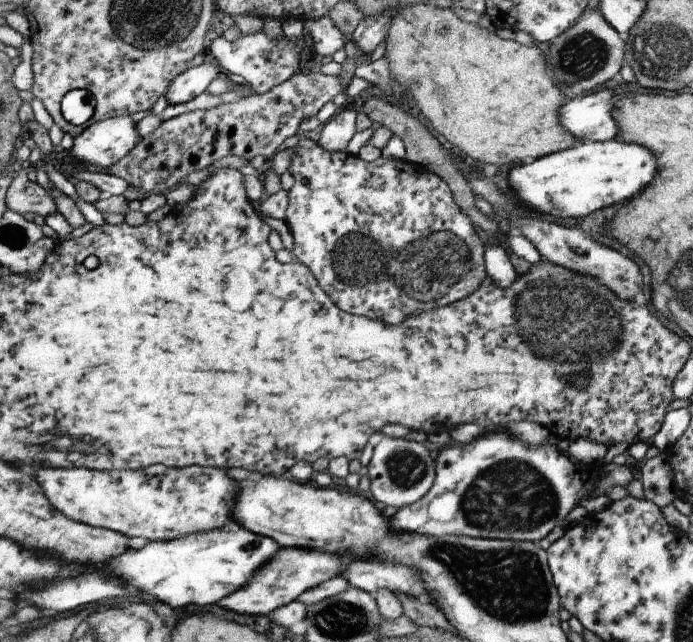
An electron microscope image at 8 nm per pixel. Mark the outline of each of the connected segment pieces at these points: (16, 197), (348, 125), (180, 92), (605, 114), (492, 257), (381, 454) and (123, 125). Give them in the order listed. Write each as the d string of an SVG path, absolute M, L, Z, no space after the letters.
M18 173L8 187L6 198L7 207L21 215L25 212L50 216L58 211L56 201L38 183L31 182L28 175Z
M352 108L334 114L320 132L319 145L330 152L346 151L348 142L356 134L356 116L358 113Z
M209 56L200 66L186 69L168 85L165 95L169 105L182 104L202 94L212 80L223 76L216 61Z
M607 88L582 98L572 98L558 112L560 124L581 142L612 140L617 136L617 122L612 116L616 100L612 90Z
M486 241L484 260L487 280L490 280L496 286L505 289L519 277L506 250L501 246Z
M383 435L364 472L371 480L370 494L378 505L405 507L420 500L430 490L435 479L435 454L428 451L424 443Z
M112 117L85 127L73 138L67 157L74 163L110 168L128 154L139 141L133 117Z

